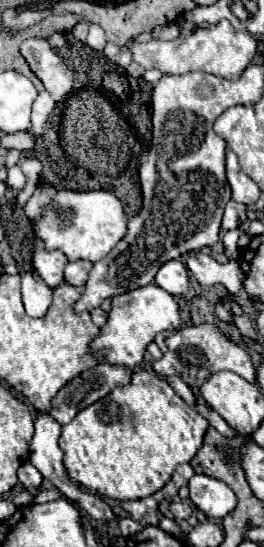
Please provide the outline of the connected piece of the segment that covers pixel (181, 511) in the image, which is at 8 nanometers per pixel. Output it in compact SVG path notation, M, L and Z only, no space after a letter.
M181 500L170 504L170 512L174 518L188 518L192 514L192 508L188 504L184 504Z

